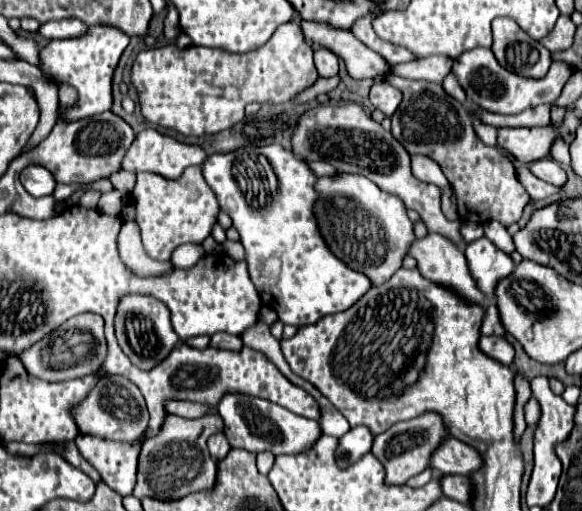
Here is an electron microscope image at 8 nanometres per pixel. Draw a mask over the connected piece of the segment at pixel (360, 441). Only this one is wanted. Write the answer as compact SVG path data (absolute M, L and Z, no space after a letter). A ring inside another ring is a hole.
M355 427L355 429L347 431L341 437L341 453L343 453L343 445L345 443L347 443L345 453L349 453L349 465L353 465L353 463L357 463L357 459L361 459L365 453L371 451L373 435L365 427Z

